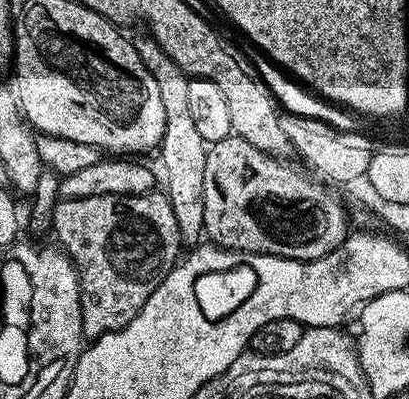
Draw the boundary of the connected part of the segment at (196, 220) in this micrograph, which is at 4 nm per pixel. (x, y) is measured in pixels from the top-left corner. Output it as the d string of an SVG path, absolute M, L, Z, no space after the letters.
M143 35L134 41L136 51L152 79L156 79L156 87L160 91L160 100L164 103L164 135L160 146L162 153L162 169L166 172L164 192L172 203L172 211L176 215L176 227L181 244L194 247L203 240L204 227L204 159L208 143L204 135L195 126L188 108L188 83L191 78L183 69L176 67L171 57L154 42L153 37Z

